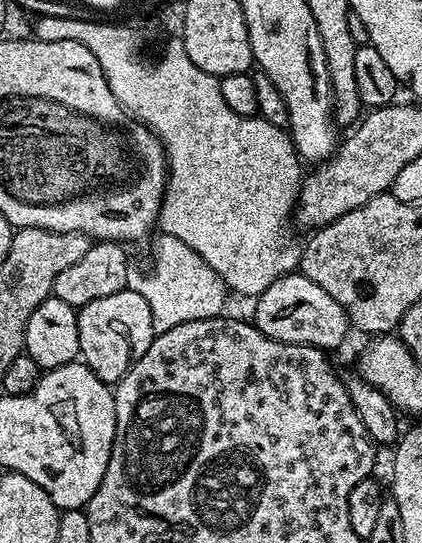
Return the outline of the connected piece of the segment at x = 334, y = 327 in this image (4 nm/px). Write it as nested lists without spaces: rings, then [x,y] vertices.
[[[300,273],[284,275],[273,282],[262,295],[256,296],[257,308],[252,322],[263,334],[284,343],[310,343],[313,347],[337,347],[351,332],[351,324],[343,305],[331,293],[319,289],[315,281]]]

